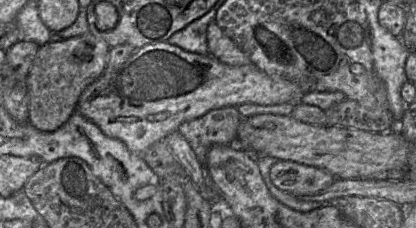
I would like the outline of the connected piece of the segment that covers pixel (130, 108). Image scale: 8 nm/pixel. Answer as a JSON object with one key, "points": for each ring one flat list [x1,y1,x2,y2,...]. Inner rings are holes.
{"points":[[166,41,145,45,120,66,105,68,101,76,81,93,76,111,96,124,106,136,122,141,131,152,142,156,152,144,177,131,183,122,199,118,211,110,245,103,266,106,300,103,304,94,297,84,268,75,253,64,230,66,209,54,188,52]]}

